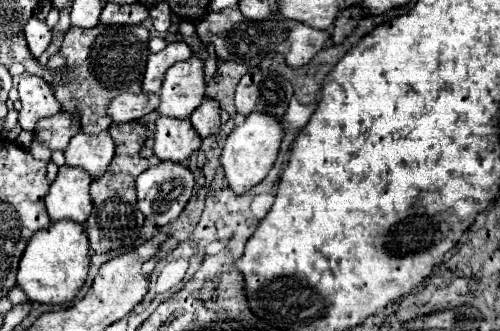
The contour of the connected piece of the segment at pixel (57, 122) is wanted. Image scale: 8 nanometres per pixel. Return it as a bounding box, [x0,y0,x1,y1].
[34,112,80,150]

